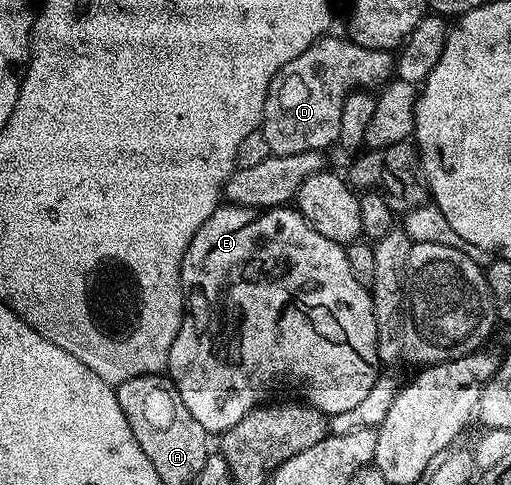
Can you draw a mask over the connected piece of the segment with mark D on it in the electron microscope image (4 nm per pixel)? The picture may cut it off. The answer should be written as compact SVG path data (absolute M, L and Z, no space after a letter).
M325 36L310 48L306 48L306 52L302 52L302 56L287 62L274 76L266 96L262 123L266 144L270 144L273 154L294 156L298 152L310 152L311 150L324 152L327 151L327 146L335 147L340 141L342 104L347 94L375 91L393 77L394 58L389 51L362 48L344 36L332 37Z

